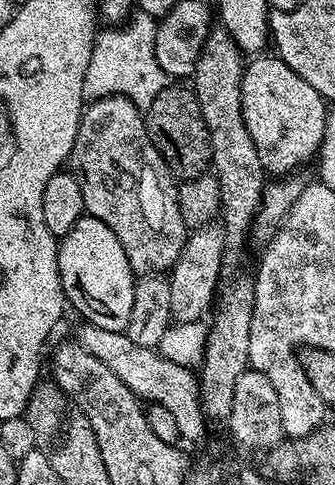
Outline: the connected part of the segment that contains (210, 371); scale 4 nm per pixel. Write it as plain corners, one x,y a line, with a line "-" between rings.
221,24
215,25
208,32
208,36
204,40
204,48
200,52
200,56
196,60
196,68
192,75
192,89
198,103
200,104
200,112
204,116
204,124
208,128
208,136
212,144
212,160
210,161
212,173
215,180
220,184
220,200
222,201
222,208
220,211
220,224
224,229
226,236
226,243
224,244
224,252
222,253
222,276
218,279
218,292
216,295
216,309
213,311
212,319
206,331
206,351
202,357
202,365
200,373
198,374
198,385
202,392
202,413
206,415
211,423
222,422
222,424
229,423
232,416
232,396
236,396
236,380
240,380
240,376
250,366
250,353
248,352
248,340
252,332
252,320
254,319
254,274
251,271
246,271
246,238
251,237
252,227
254,224
254,216
258,212
258,206
262,202
262,188
267,181
268,175
266,169
260,164
260,156
256,153
256,144
252,144
252,136
248,136
248,124
244,124
244,116
242,115
242,72
244,69
244,53
240,47
237,46
236,40
227,32
225,27

